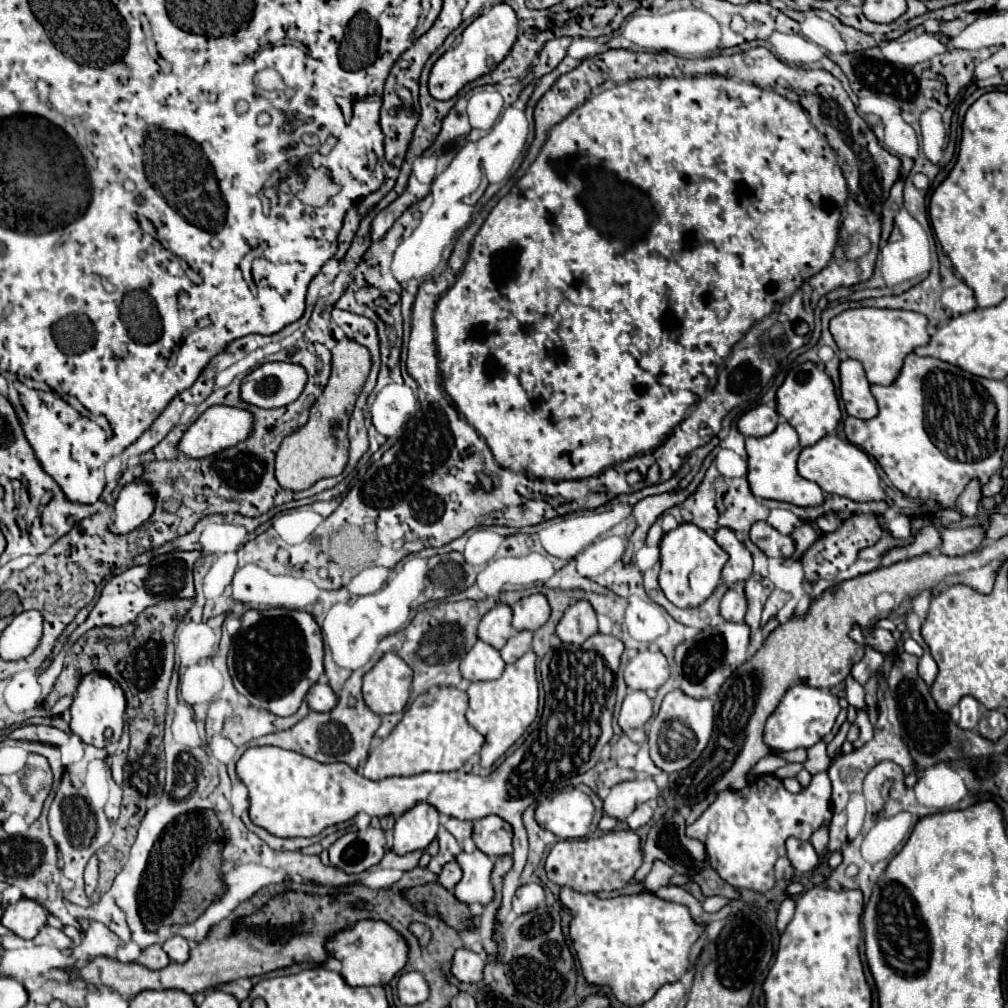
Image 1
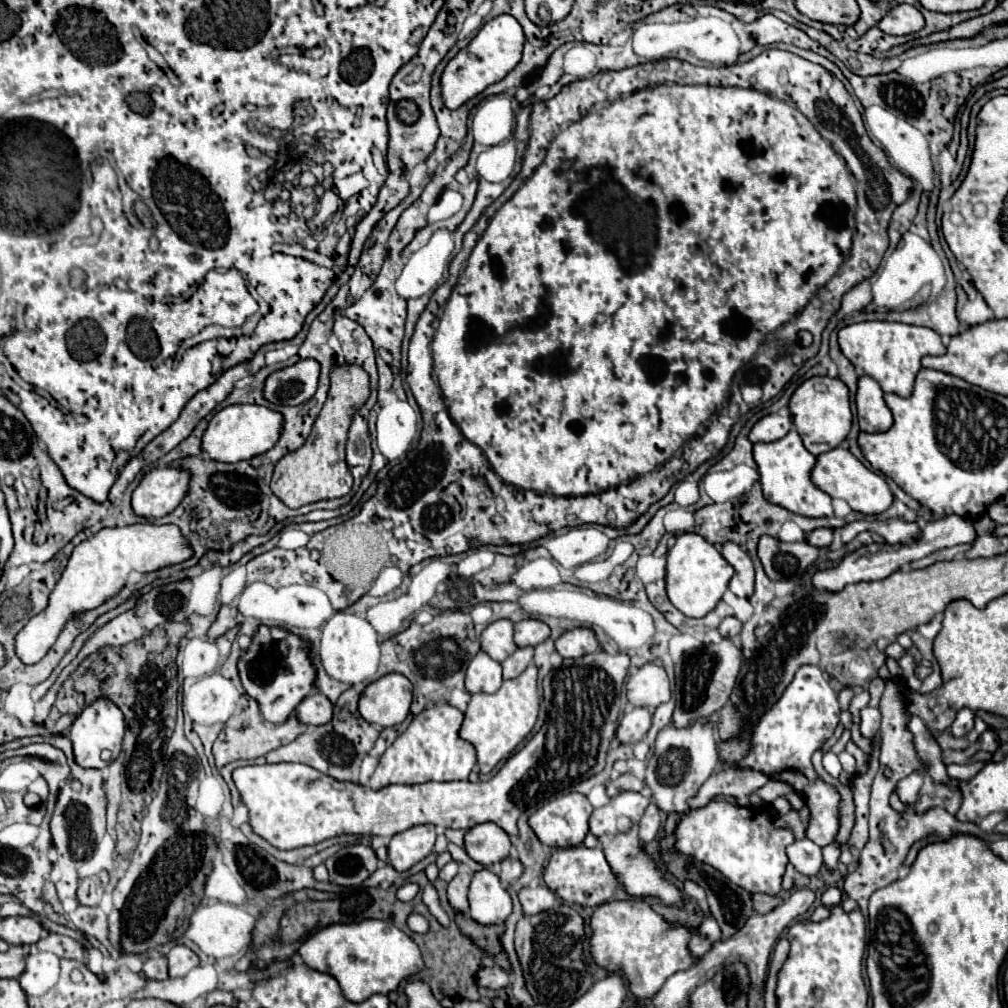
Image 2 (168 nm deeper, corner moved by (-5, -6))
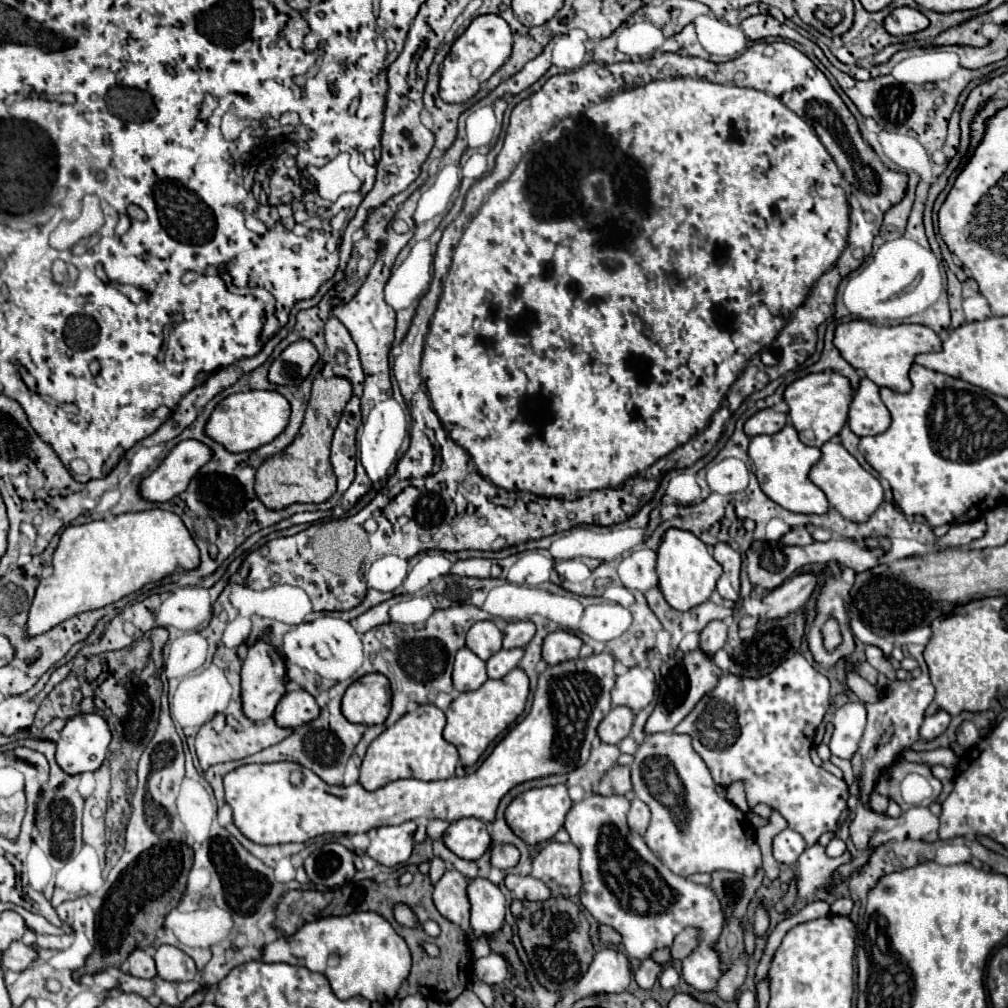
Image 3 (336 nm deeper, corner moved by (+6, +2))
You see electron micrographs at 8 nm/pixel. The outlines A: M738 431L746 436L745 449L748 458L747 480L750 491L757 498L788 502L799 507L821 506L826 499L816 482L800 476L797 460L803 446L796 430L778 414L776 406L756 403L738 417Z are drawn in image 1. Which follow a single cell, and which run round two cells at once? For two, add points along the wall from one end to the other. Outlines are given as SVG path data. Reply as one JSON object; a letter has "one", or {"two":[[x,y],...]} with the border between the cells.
{"A":{"two":[[781,417],[770,433],[746,437]]}}

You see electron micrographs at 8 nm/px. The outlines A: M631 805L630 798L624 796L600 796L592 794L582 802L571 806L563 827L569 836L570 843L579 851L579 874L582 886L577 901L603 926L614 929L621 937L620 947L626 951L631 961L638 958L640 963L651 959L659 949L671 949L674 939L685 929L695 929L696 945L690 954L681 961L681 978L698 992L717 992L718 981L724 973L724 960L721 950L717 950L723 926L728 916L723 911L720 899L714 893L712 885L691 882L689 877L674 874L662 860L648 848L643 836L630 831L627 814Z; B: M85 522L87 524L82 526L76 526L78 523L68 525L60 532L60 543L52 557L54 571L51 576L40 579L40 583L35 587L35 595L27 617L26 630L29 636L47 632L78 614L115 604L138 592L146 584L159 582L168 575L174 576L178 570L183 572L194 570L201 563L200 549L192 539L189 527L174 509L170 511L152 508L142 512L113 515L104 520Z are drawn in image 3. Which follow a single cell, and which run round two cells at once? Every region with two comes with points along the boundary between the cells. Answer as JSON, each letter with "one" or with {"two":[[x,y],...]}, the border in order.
{"A":"one","B":"one"}

